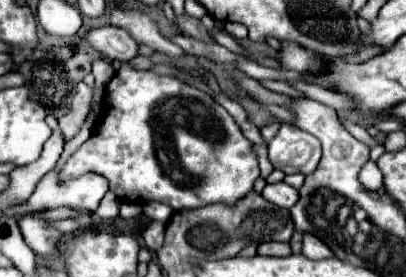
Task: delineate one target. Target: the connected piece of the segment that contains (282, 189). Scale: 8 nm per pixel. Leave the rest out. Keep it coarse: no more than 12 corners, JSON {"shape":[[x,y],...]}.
{"shape":[[284,181],[266,185],[262,197],[290,209],[300,199],[298,189]]}

